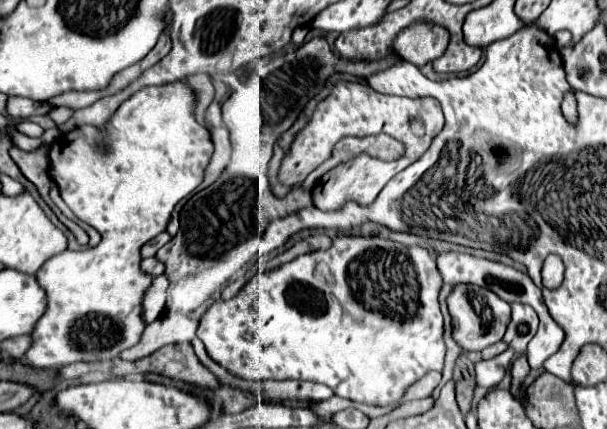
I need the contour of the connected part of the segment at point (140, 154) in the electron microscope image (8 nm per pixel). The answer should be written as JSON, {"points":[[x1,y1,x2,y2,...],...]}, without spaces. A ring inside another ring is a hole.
{"points":[[183,81,161,87,143,87,121,103,103,129,109,153,95,153,89,139,99,139,99,131,81,125,63,133,49,145,49,175,57,183,61,199,85,223,101,233,101,243,85,251,65,251,51,257,37,273,39,285,47,291,49,303,45,315,37,321,31,337,33,345,25,359,39,369,61,369,77,361,101,361,121,355,121,351,139,343,143,329,143,295,153,283,153,275,141,271,141,247,165,231,175,205,191,193,201,181,211,159,213,143,205,127,193,117,195,93]]}

